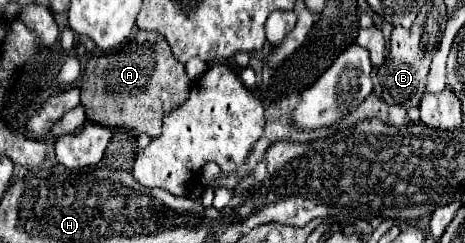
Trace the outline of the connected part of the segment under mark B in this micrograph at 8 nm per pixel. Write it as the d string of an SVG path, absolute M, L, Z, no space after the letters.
M417 18L409 30L399 26L393 28L391 40L389 40L389 52L385 56L383 66L377 72L379 82L383 86L383 100L387 100L387 104L401 104L405 108L417 106L419 96L425 90L429 64L435 50L439 48L445 24L447 24L447 18Z

